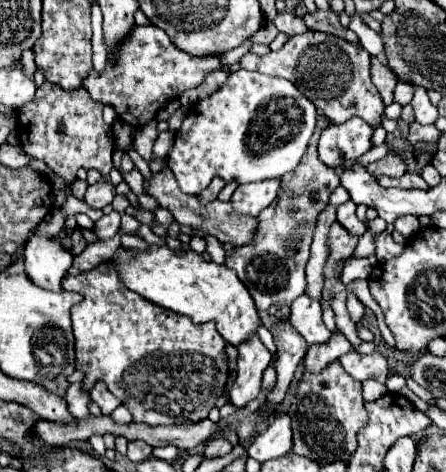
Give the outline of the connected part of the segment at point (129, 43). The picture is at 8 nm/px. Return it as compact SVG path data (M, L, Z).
M146 25L146 27L134 27L130 37L118 49L112 65L108 65L102 75L92 71L86 77L84 87L88 89L94 101L100 101L104 105L114 105L118 117L124 123L142 127L154 117L158 107L162 107L168 99L176 99L184 91L198 87L208 73L228 71L228 69L230 67L222 65L220 57L188 57L188 53L172 45L164 29L156 25Z

